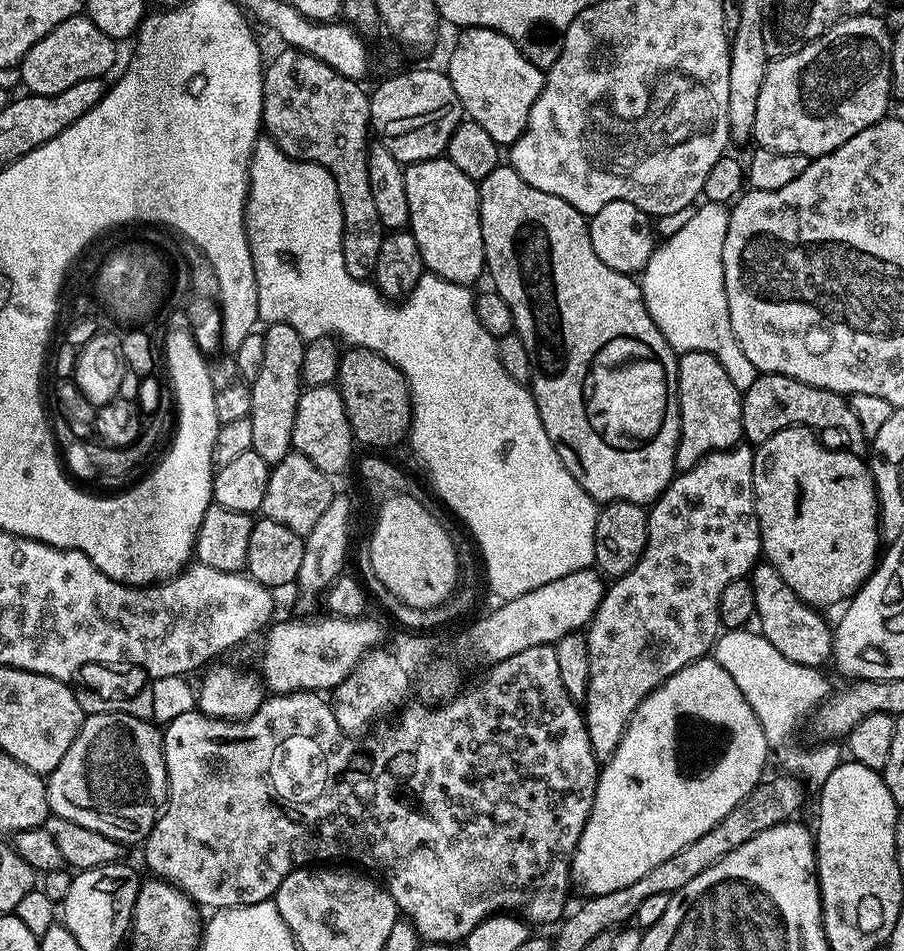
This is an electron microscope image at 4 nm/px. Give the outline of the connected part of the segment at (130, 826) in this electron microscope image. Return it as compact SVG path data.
M123 710L100 711L85 715L84 725L78 730L74 742L70 742L70 750L66 750L56 769L47 773L48 810L51 815L86 826L86 830L98 830L98 834L114 838L121 846L139 845L154 826L168 794L164 738L161 729L155 728L151 719L143 720Z

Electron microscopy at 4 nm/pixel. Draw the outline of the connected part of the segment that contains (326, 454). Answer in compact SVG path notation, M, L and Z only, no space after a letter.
M327 384L304 388L298 398L298 410L294 414L292 447L297 453L310 458L314 466L331 478L348 468L352 460L352 427L346 418L346 406L340 397L339 388Z

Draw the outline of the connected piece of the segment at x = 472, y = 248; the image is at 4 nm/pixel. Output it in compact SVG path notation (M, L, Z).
M447 158L419 160L407 165L404 169L406 178L406 198L410 201L410 218L408 228L414 234L414 242L418 242L418 250L422 254L425 269L431 275L440 276L455 284L475 285L475 280L485 275L484 243L482 242L482 226L480 225L480 189L477 181L466 178L454 162Z

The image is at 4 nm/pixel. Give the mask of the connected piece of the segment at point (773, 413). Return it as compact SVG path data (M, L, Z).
M765 372L757 375L754 386L750 386L742 394L742 426L743 439L749 445L758 446L769 440L778 430L783 428L833 428L844 435L847 451L863 457L869 451L869 441L862 434L858 422L852 413L852 405L839 392L831 392L818 386L810 386L806 382L798 382L789 376Z

